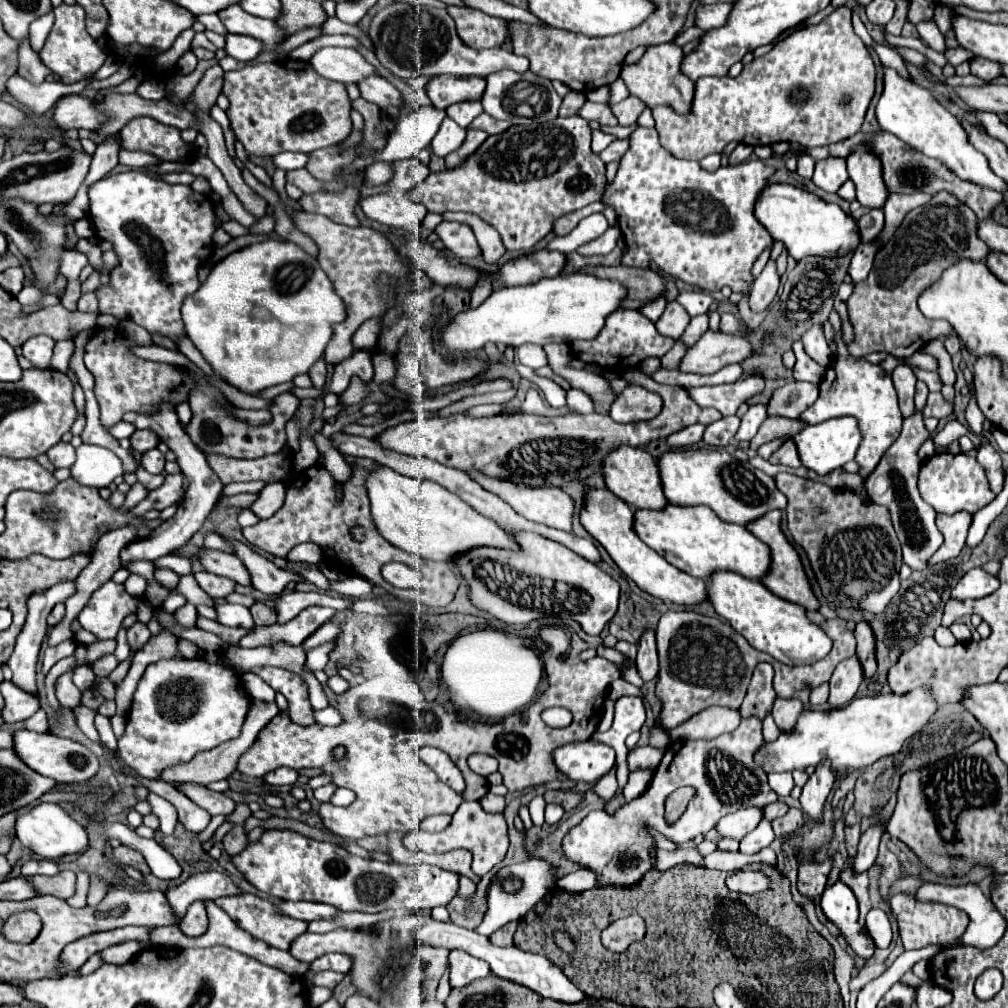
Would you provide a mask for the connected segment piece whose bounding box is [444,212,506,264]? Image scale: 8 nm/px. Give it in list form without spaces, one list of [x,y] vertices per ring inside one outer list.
[[[446,212],[444,220],[462,222],[462,224],[468,224],[474,230],[476,240],[478,240],[478,244],[484,252],[486,264],[496,264],[500,260],[500,256],[506,252],[504,244],[500,240],[500,234],[490,224],[486,224],[482,218],[478,218],[474,214],[464,214],[464,212]]]

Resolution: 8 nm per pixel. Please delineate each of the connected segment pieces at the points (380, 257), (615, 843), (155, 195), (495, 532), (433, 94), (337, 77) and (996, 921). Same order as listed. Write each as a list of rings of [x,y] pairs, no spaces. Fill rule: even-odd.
[[[294,212],[294,214],[296,214],[294,224],[318,244],[318,248],[320,248],[318,262],[320,262],[322,270],[328,274],[328,278],[332,280],[336,294],[342,298],[342,302],[346,306],[346,320],[342,324],[334,326],[334,336],[324,352],[326,362],[336,366],[354,354],[352,334],[356,332],[356,328],[368,318],[386,314],[386,304],[376,286],[376,274],[386,272],[394,280],[398,280],[398,278],[406,278],[408,272],[402,264],[402,256],[392,248],[392,244],[386,240],[384,234],[380,234],[372,228],[362,228],[362,226],[348,228],[348,226],[328,220],[326,216],[318,216],[318,214],[308,214],[308,212]]]
[[[746,718],[734,732],[722,734],[718,738],[682,740],[670,744],[654,772],[648,790],[642,796],[622,806],[614,816],[604,809],[592,810],[566,834],[564,850],[568,858],[596,870],[602,878],[602,886],[612,882],[634,886],[654,864],[656,845],[647,828],[656,828],[672,842],[684,844],[700,834],[708,834],[722,816],[740,810],[740,806],[768,806],[776,802],[778,796],[768,786],[766,772],[754,762],[754,754],[762,742],[762,722],[758,718]],[[680,786],[694,786],[696,796],[690,800],[688,810],[674,824],[668,824],[664,818],[664,802],[668,794]],[[718,794],[722,794],[722,798]]]
[[[130,170],[102,178],[90,186],[88,216],[96,226],[96,236],[110,240],[120,258],[120,266],[116,266],[110,274],[110,284],[98,288],[100,312],[112,314],[116,318],[130,318],[148,332],[160,332],[172,340],[182,336],[184,324],[180,318],[180,306],[186,296],[198,290],[198,266],[212,254],[212,234],[216,230],[214,202],[196,194],[194,208],[194,190],[190,186],[168,184],[148,172]]]
[[[374,466],[370,470],[370,476],[366,478],[366,492],[370,498],[376,530],[390,544],[420,558],[450,564],[456,554],[462,554],[474,546],[518,548],[496,522],[482,516],[462,498],[436,482],[416,480],[410,476],[402,476],[386,466]]]
[[[436,76],[428,82],[426,92],[432,104],[440,110],[446,110],[450,104],[464,100],[480,100],[486,88],[486,80],[480,76],[456,78],[456,76]]]
[[[322,48],[312,56],[310,64],[320,76],[342,84],[360,84],[364,78],[378,74],[376,68],[352,48]]]
[[[926,882],[918,892],[916,898],[922,902],[944,902],[950,906],[956,906],[960,910],[964,910],[968,914],[969,924],[966,928],[962,942],[976,946],[976,948],[992,948],[994,944],[998,944],[998,940],[1004,936],[1006,932],[1006,920],[1004,916],[996,910],[996,906],[992,904],[990,898],[984,896],[984,892],[980,890],[980,886],[976,882],[968,882],[968,884],[960,884],[960,886],[950,886],[950,884],[942,884],[942,882]]]

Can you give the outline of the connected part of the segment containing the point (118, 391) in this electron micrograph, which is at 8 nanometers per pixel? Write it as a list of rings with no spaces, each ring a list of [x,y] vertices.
[[[94,328],[94,334],[86,344],[84,364],[96,380],[94,394],[100,404],[100,422],[104,428],[120,422],[126,412],[156,414],[162,402],[176,408],[178,404],[188,402],[190,392],[196,386],[194,376],[186,368],[164,362],[148,362],[134,356],[130,346],[124,344],[124,334],[116,328]]]

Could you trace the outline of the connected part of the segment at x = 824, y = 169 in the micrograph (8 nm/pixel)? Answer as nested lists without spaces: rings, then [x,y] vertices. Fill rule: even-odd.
[[[822,160],[816,164],[812,182],[826,190],[826,192],[838,192],[838,188],[848,180],[848,172],[846,172],[846,162],[844,160]]]

